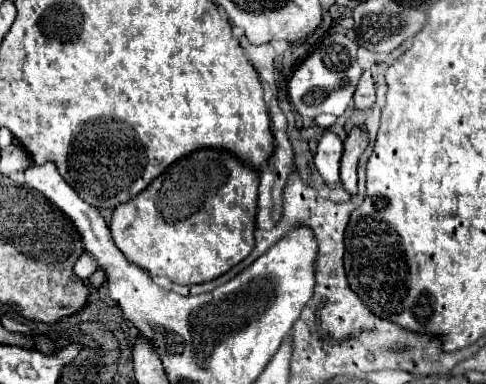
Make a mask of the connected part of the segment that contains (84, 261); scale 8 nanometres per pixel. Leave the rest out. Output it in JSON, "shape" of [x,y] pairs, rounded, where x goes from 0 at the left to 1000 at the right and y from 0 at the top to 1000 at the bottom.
{"shape":[[[171,659],[167,669],[163,669],[163,680],[154,685],[154,706],[158,706],[158,721],[167,721],[171,732],[179,732],[183,727],[183,716],[187,711],[195,711],[200,706],[200,680],[191,680],[191,664],[183,664],[183,659]]]}

